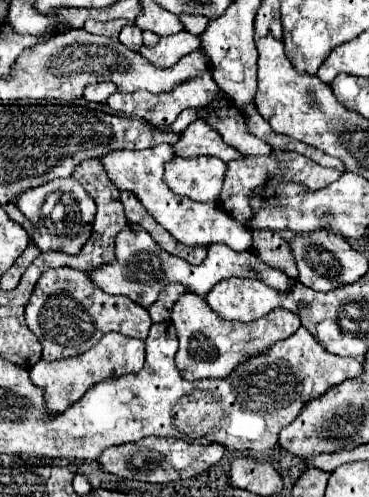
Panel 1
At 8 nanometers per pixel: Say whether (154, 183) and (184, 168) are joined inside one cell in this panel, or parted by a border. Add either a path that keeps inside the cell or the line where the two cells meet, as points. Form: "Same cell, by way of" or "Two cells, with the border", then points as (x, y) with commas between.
Two cells, with the border (177, 156), (165, 164), (164, 175), (168, 187), (177, 194), (189, 197), (194, 201), (217, 204)

